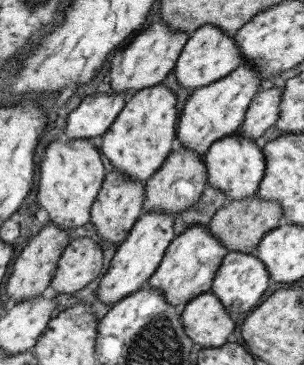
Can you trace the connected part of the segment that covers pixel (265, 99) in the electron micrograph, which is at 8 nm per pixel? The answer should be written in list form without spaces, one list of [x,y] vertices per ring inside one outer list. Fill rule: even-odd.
[[[264,86],[249,102],[245,110],[245,119],[237,130],[237,134],[248,139],[261,137],[266,129],[275,125],[278,117],[278,103],[280,101],[280,87]]]

